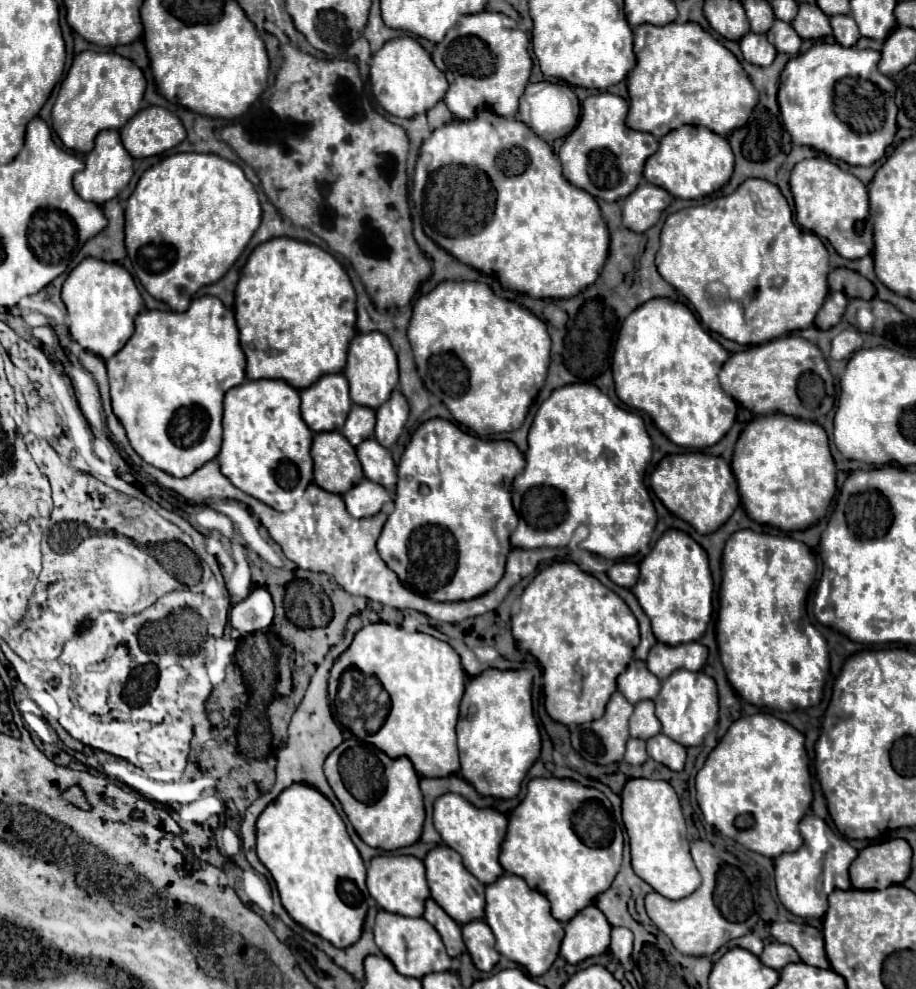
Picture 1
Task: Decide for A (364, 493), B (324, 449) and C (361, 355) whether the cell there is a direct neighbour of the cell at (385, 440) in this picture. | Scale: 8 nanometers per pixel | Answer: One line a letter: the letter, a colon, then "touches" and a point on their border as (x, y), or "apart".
A: apart
B: apart
C: touches (386, 399)

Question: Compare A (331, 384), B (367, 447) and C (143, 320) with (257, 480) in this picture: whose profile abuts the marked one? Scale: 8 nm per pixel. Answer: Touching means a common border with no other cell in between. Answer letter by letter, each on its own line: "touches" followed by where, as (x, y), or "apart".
A: touches (300, 414)
B: apart
C: touches (222, 415)

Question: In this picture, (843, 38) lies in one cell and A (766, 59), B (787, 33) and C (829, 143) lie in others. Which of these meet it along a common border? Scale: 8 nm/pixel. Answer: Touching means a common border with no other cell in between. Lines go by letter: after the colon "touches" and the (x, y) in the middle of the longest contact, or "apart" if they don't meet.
A: apart
B: apart
C: touches (844, 46)

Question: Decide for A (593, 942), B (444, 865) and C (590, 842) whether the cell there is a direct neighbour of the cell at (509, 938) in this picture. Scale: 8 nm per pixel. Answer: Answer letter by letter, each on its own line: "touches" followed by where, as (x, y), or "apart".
A: touches (561, 939)
B: touches (484, 902)
C: touches (539, 892)

